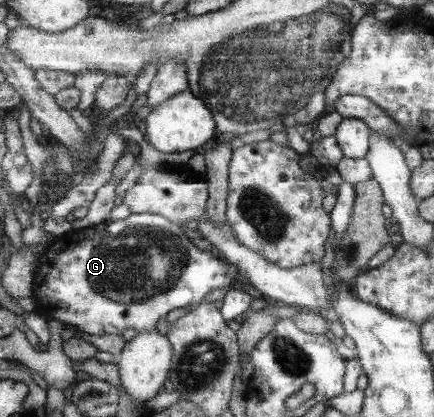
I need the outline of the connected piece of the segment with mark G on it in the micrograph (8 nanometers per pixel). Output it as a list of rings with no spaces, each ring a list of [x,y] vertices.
[[[131,213],[122,220],[105,221],[99,223],[98,226],[93,226],[86,230],[74,230],[73,233],[65,233],[62,236],[55,237],[55,240],[42,253],[35,273],[33,298],[35,299],[35,310],[37,313],[41,313],[49,319],[59,321],[64,326],[70,326],[75,330],[89,333],[89,335],[123,335],[125,329],[134,329],[138,333],[153,331],[157,329],[159,318],[165,319],[173,309],[183,309],[183,307],[189,307],[189,305],[201,305],[204,303],[203,299],[209,293],[213,293],[217,289],[229,292],[233,289],[233,285],[237,285],[237,283],[243,280],[239,280],[239,277],[243,276],[241,268],[232,264],[224,257],[215,257],[212,253],[207,253],[199,249],[199,247],[195,247],[193,242],[191,243],[191,240],[187,237],[187,233],[183,233],[183,228],[179,227],[179,224],[162,215],[152,213]]]

